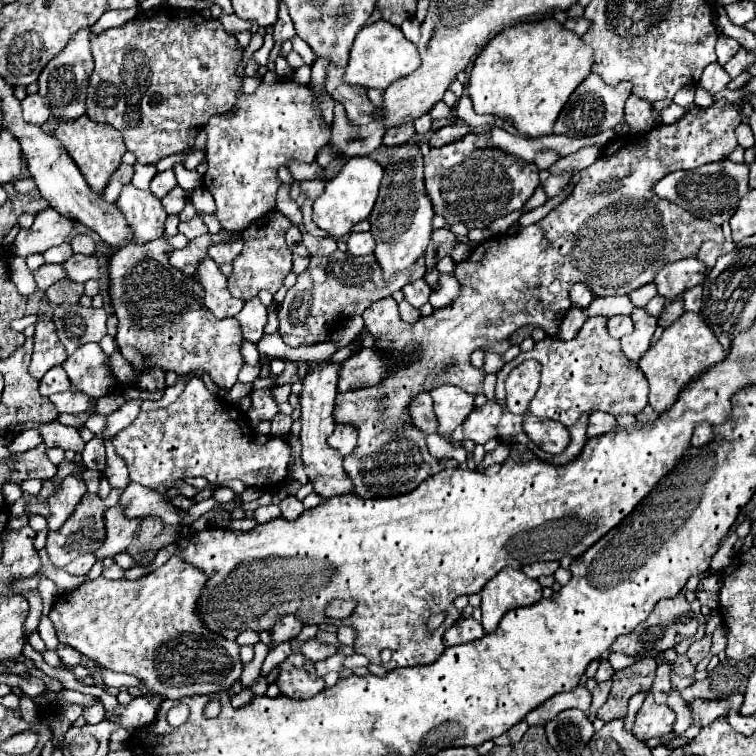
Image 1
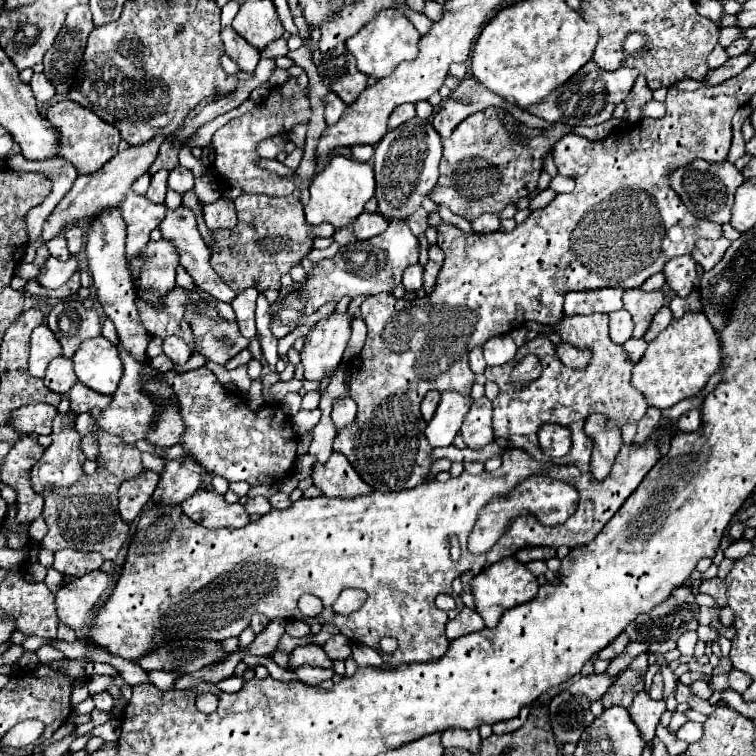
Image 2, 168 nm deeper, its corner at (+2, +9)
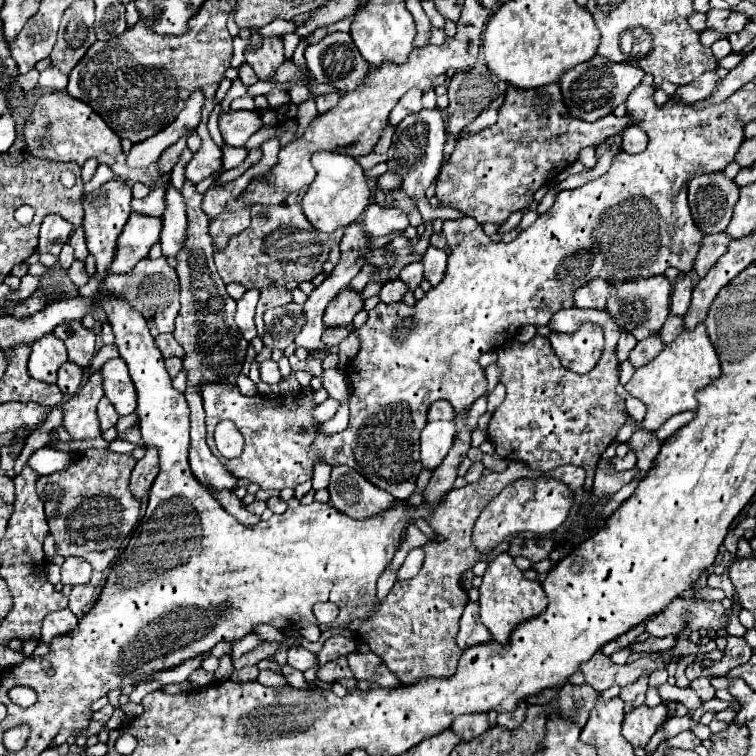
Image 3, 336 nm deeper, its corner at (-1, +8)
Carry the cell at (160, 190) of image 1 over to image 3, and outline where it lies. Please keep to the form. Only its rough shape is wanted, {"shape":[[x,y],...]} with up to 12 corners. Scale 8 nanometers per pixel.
{"shape":[[166,185],[132,201],[132,211],[160,217],[166,209]]}

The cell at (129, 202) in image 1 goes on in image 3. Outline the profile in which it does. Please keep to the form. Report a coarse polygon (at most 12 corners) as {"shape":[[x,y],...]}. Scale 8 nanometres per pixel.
{"shape":[[132,213],[110,273],[132,271],[160,239],[162,217]]}

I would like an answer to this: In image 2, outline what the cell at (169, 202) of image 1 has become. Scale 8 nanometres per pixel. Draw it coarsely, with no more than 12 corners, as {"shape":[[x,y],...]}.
{"shape":[[177,166],[169,172],[169,188],[183,194],[195,184],[191,170]]}

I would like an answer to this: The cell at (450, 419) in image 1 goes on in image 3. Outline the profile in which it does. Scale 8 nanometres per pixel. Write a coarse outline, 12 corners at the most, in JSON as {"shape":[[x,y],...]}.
{"shape":[[456,419],[428,423],[420,435],[420,459],[438,467],[456,435]]}

